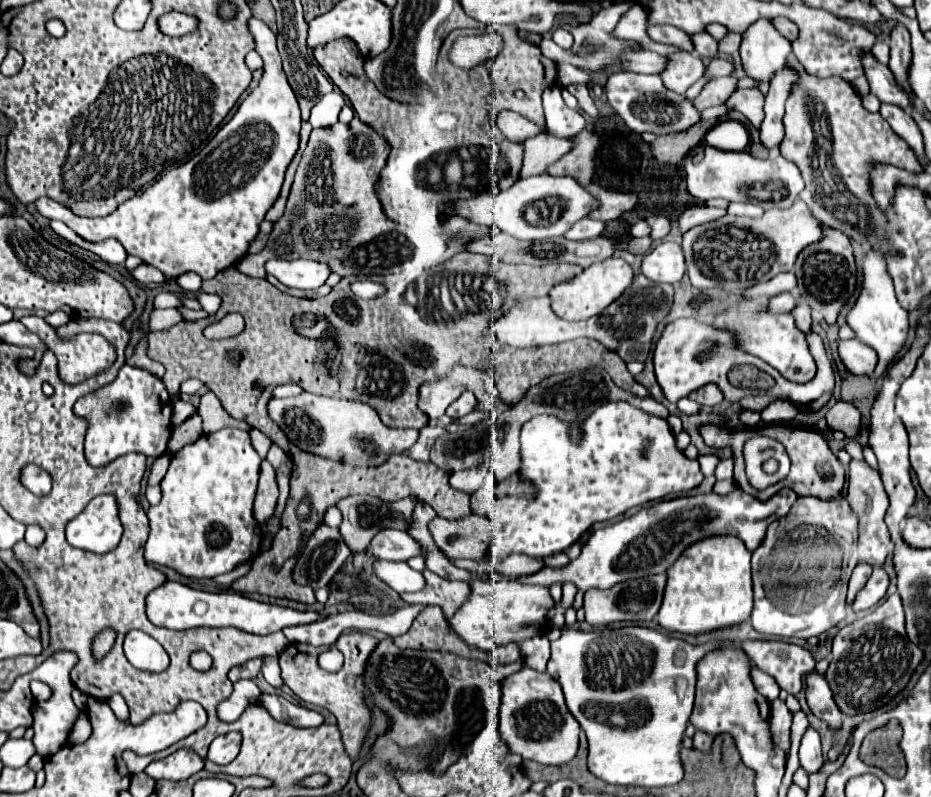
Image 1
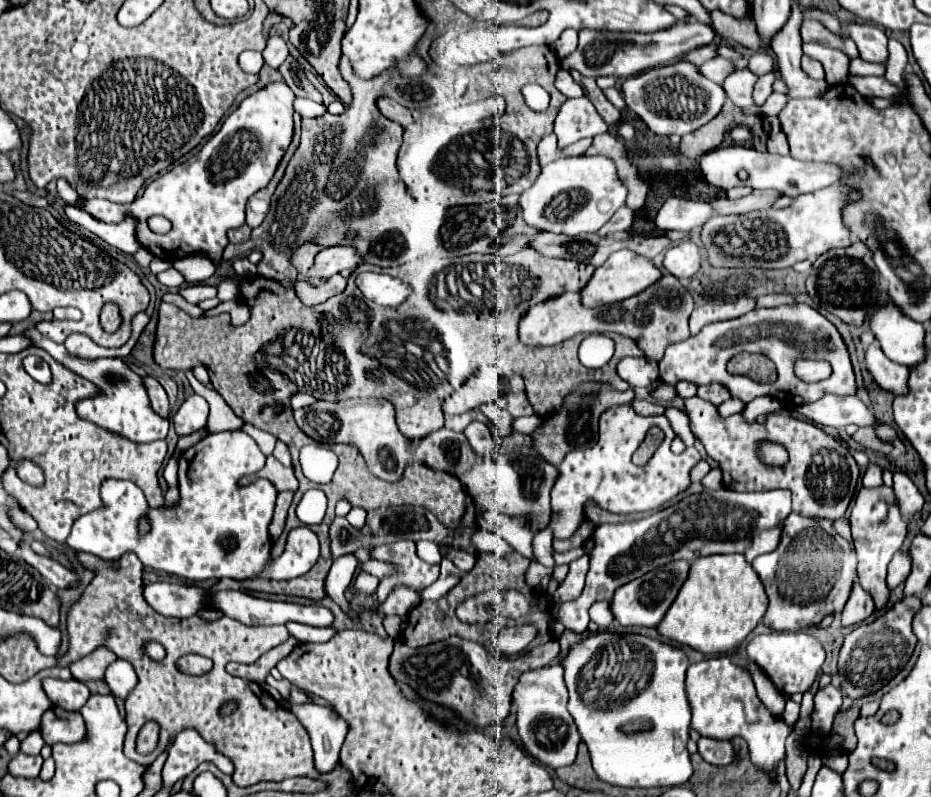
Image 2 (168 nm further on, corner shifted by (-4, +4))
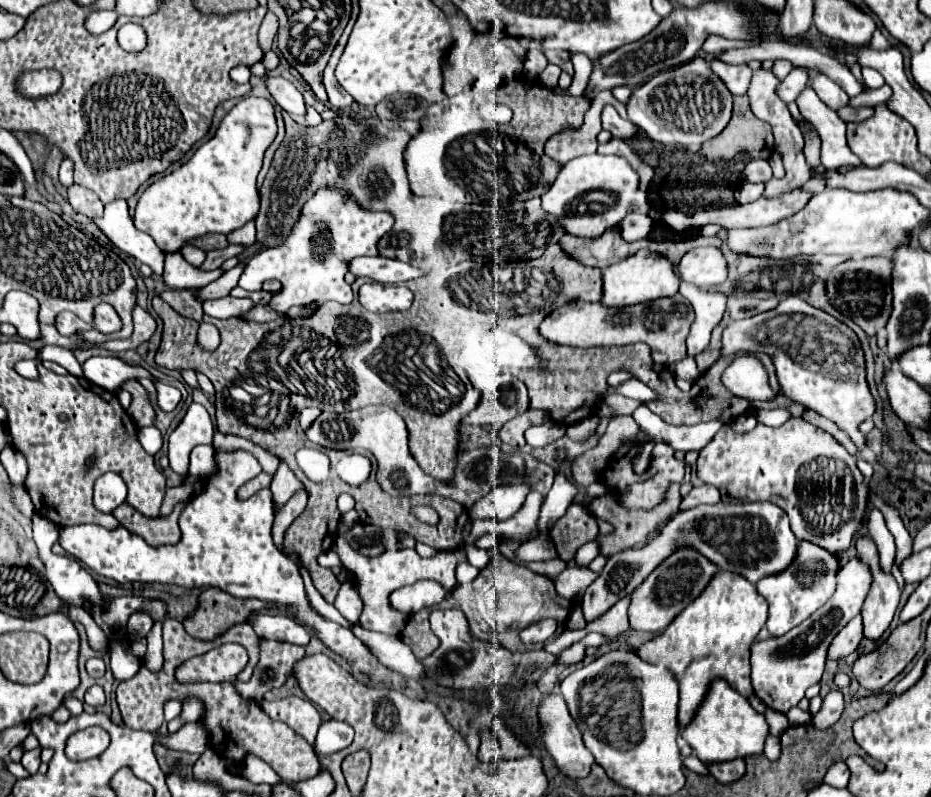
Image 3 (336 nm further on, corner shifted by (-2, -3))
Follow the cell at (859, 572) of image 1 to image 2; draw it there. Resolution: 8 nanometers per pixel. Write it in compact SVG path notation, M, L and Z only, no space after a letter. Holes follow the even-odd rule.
M855 585L845 609L841 611L841 625L859 625L875 611L873 597L861 585Z

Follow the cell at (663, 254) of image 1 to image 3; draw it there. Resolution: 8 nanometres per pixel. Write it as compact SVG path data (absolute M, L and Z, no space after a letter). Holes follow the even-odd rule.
M715 246L689 250L679 262L681 280L693 282L701 288L719 286L727 280L727 260Z

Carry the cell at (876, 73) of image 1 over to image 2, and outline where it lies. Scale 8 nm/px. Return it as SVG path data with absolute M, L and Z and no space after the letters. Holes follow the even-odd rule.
M849 25L849 37L855 41L859 49L859 57L869 63L887 65L889 51L887 51L887 35L883 27L865 25Z

